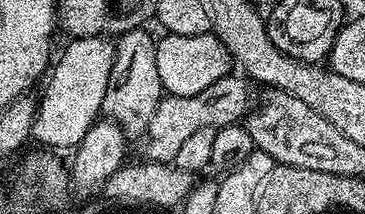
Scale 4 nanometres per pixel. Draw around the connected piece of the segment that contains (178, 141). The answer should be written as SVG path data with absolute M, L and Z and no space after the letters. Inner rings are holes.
M233 73L225 75L214 84L207 86L202 92L196 93L195 96L179 97L166 94L155 109L155 117L151 117L149 127L143 136L145 151L149 154L146 156L155 163L172 163L175 153L179 153L179 148L198 129L241 123L251 107L249 104L250 84L244 78L236 79L235 75Z

